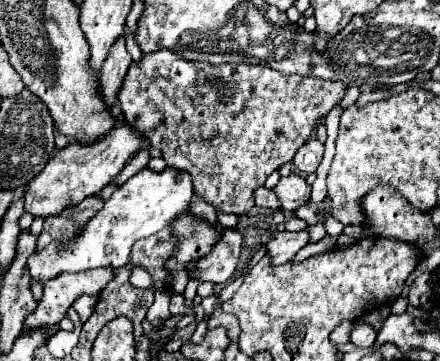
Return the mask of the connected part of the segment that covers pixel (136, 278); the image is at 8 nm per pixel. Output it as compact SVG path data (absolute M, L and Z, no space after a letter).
M135 267L135 269L131 271L129 283L131 283L133 287L139 287L139 289L149 289L149 287L153 287L153 277L149 277L149 273L147 273L145 269Z

